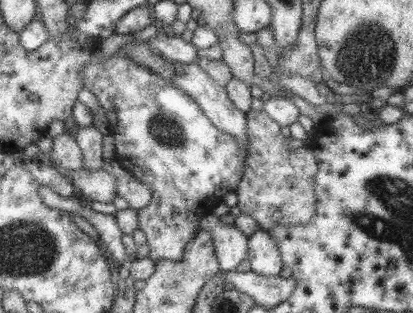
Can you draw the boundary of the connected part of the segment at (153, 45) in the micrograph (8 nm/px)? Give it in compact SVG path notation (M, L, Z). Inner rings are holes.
M159 30L153 40L147 41L147 45L156 53L173 62L191 64L198 59L196 46L182 40L182 36L167 36Z

